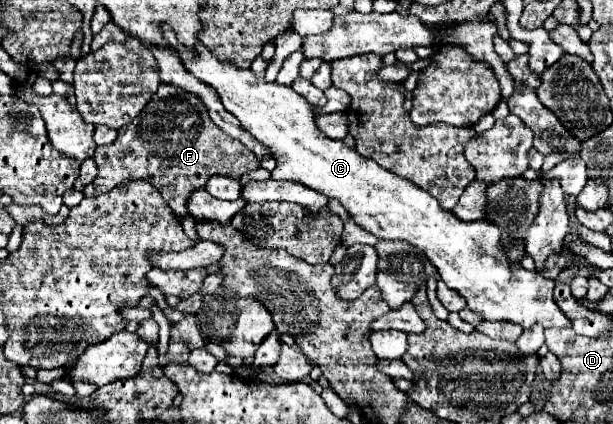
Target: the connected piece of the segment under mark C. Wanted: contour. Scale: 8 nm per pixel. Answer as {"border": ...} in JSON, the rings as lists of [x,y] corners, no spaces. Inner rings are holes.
{"border":[[[163,26],[163,36],[179,52],[185,68],[201,82],[213,86],[227,112],[275,154],[277,168],[271,172],[273,180],[297,180],[341,202],[363,230],[385,240],[405,240],[417,246],[439,270],[441,280],[457,290],[467,300],[469,310],[481,314],[485,320],[507,320],[521,328],[533,324],[541,324],[543,328],[571,328],[571,320],[555,304],[553,280],[513,262],[501,246],[499,228],[485,220],[457,220],[453,212],[443,210],[425,190],[387,172],[375,160],[363,158],[341,140],[331,140],[321,134],[315,126],[311,106],[291,86],[279,86],[277,82],[267,82],[263,76],[255,76],[251,70],[223,64],[201,42],[191,52],[175,40],[175,32],[169,26]]]}

